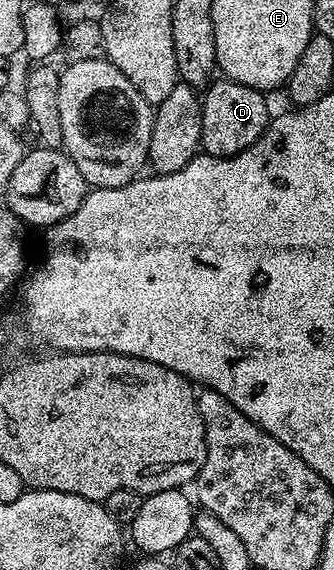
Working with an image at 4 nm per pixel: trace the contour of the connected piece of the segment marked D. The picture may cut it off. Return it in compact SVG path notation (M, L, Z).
M226 77L216 78L201 95L202 150L208 155L224 159L252 147L263 136L269 122L267 99L268 96L264 92L249 85L235 83Z

